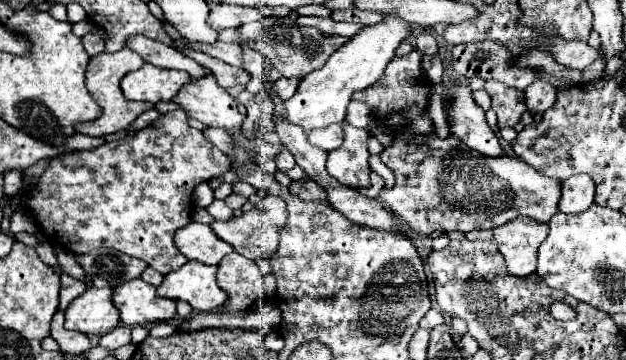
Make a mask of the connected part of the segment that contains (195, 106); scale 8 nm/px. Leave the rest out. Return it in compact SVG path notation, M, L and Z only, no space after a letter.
M214 76L192 80L174 96L188 116L200 120L206 126L218 126L226 130L240 128L246 114L238 108L236 100L226 88L218 86Z

